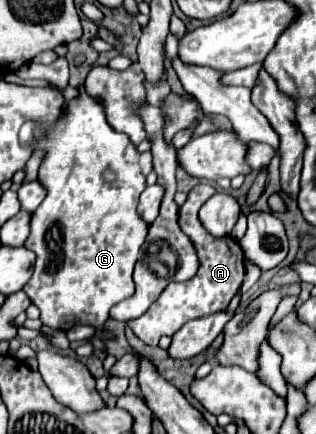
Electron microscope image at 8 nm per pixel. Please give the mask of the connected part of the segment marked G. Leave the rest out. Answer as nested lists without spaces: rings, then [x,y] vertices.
[[[84,87],[78,89],[80,97],[70,101],[68,115],[60,117],[56,129],[36,143],[36,149],[44,149],[46,157],[40,165],[38,179],[48,189],[46,199],[32,213],[30,237],[26,247],[36,253],[34,273],[24,285],[30,301],[40,309],[40,321],[48,327],[60,329],[64,325],[92,325],[100,329],[110,317],[108,311],[132,297],[134,281],[132,271],[140,257],[140,247],[148,235],[148,223],[138,215],[138,197],[146,189],[146,177],[140,171],[140,153],[124,137],[116,133],[104,117],[104,109],[98,101],[92,101],[84,93]]]

